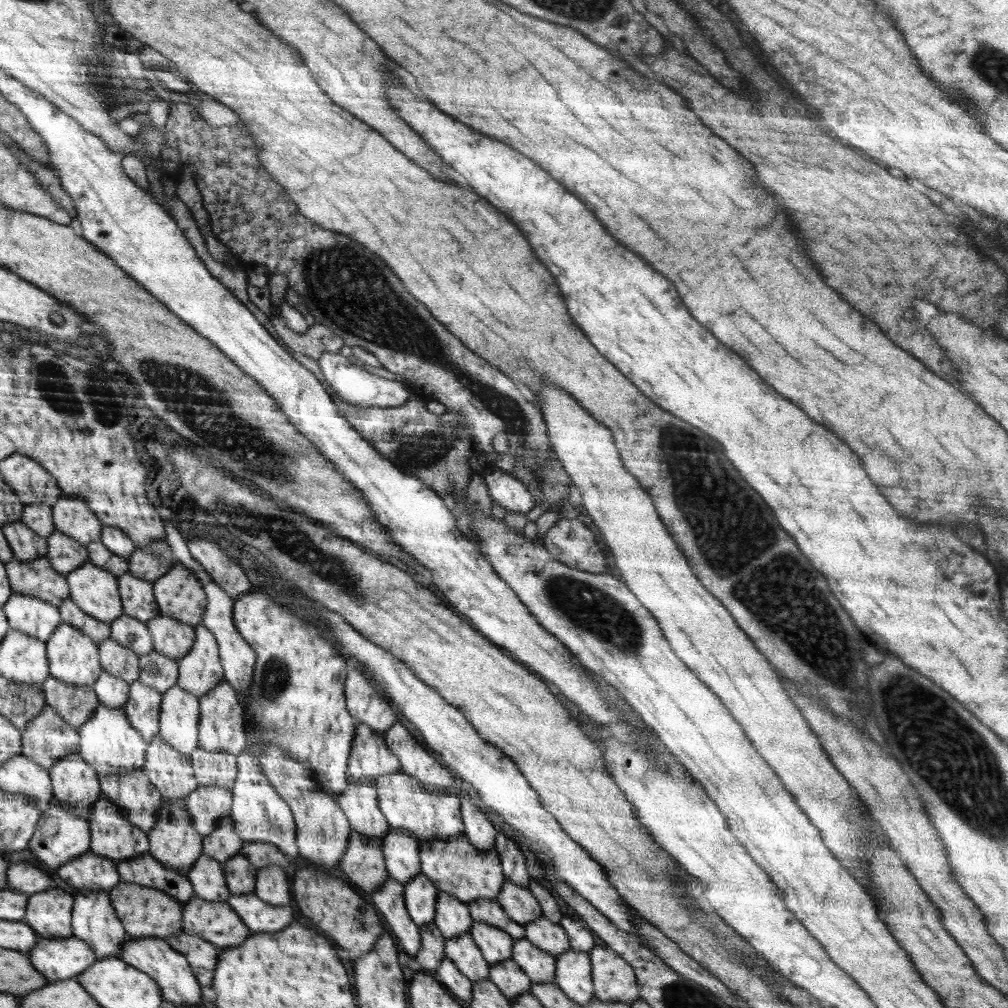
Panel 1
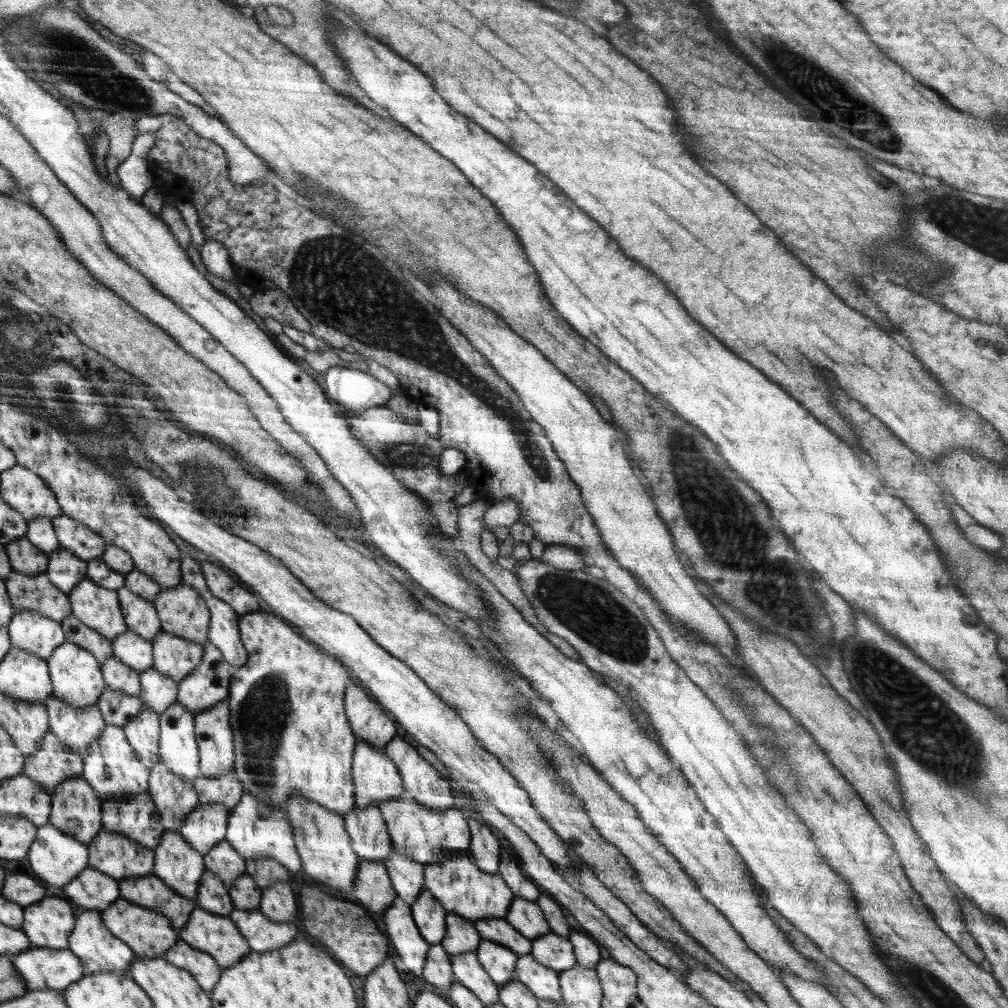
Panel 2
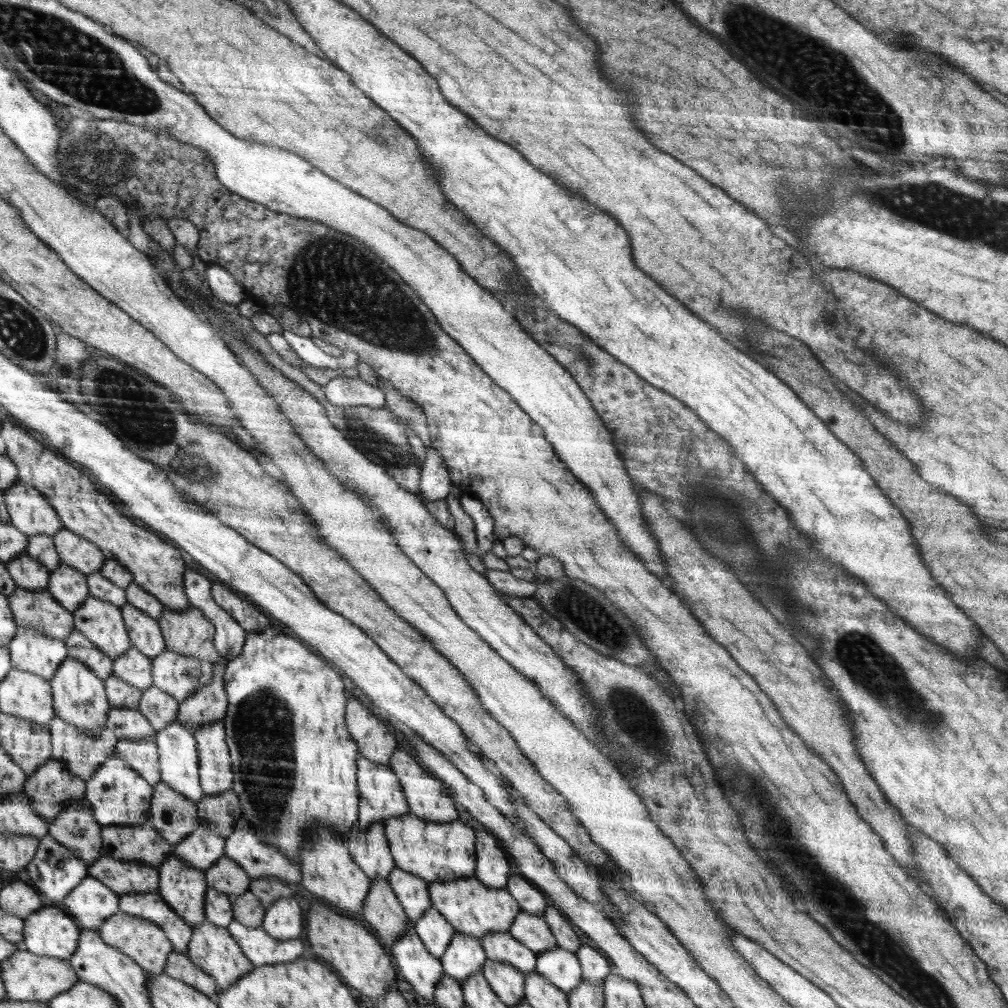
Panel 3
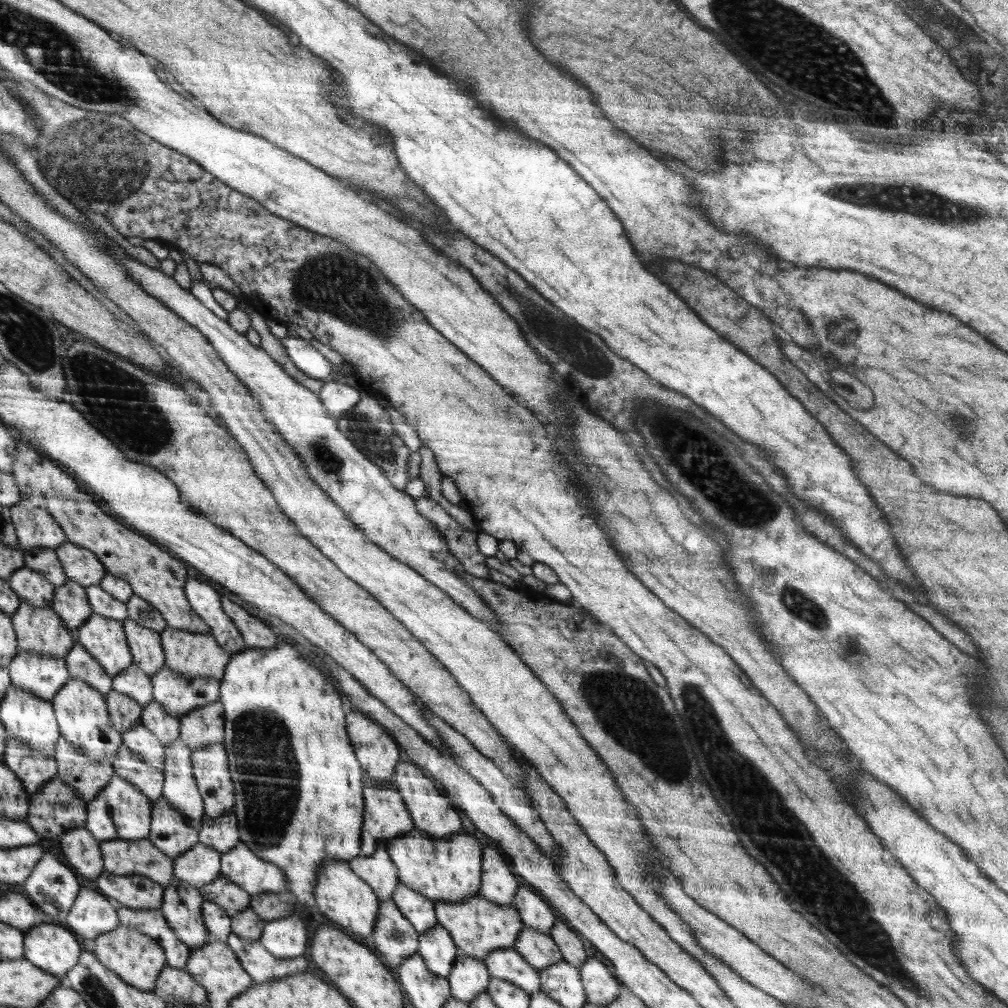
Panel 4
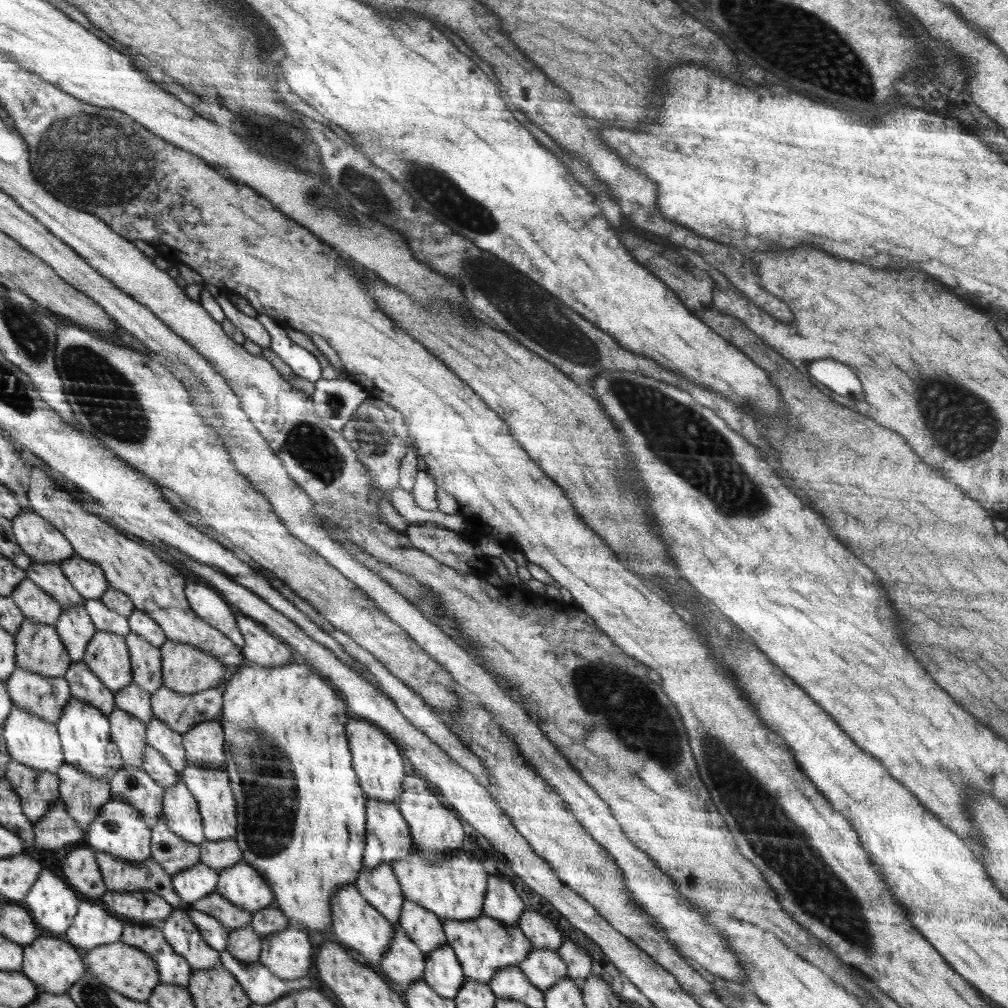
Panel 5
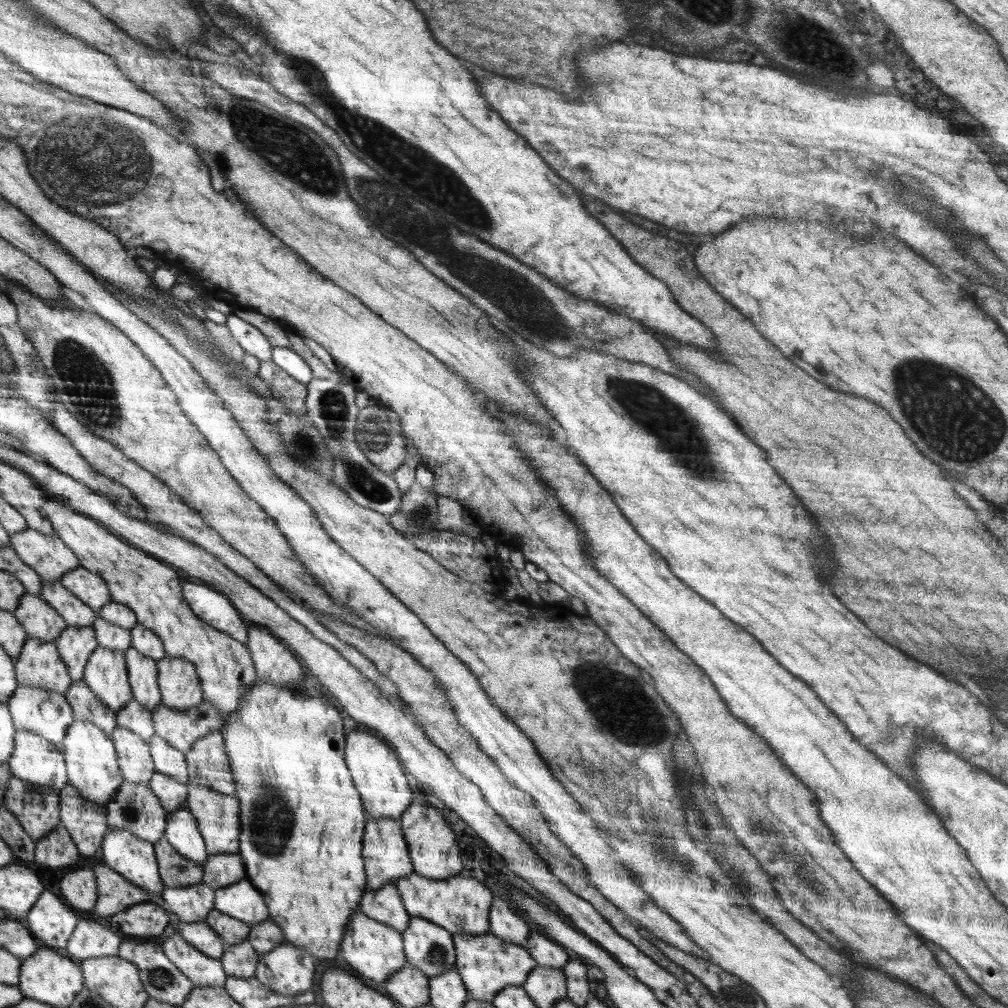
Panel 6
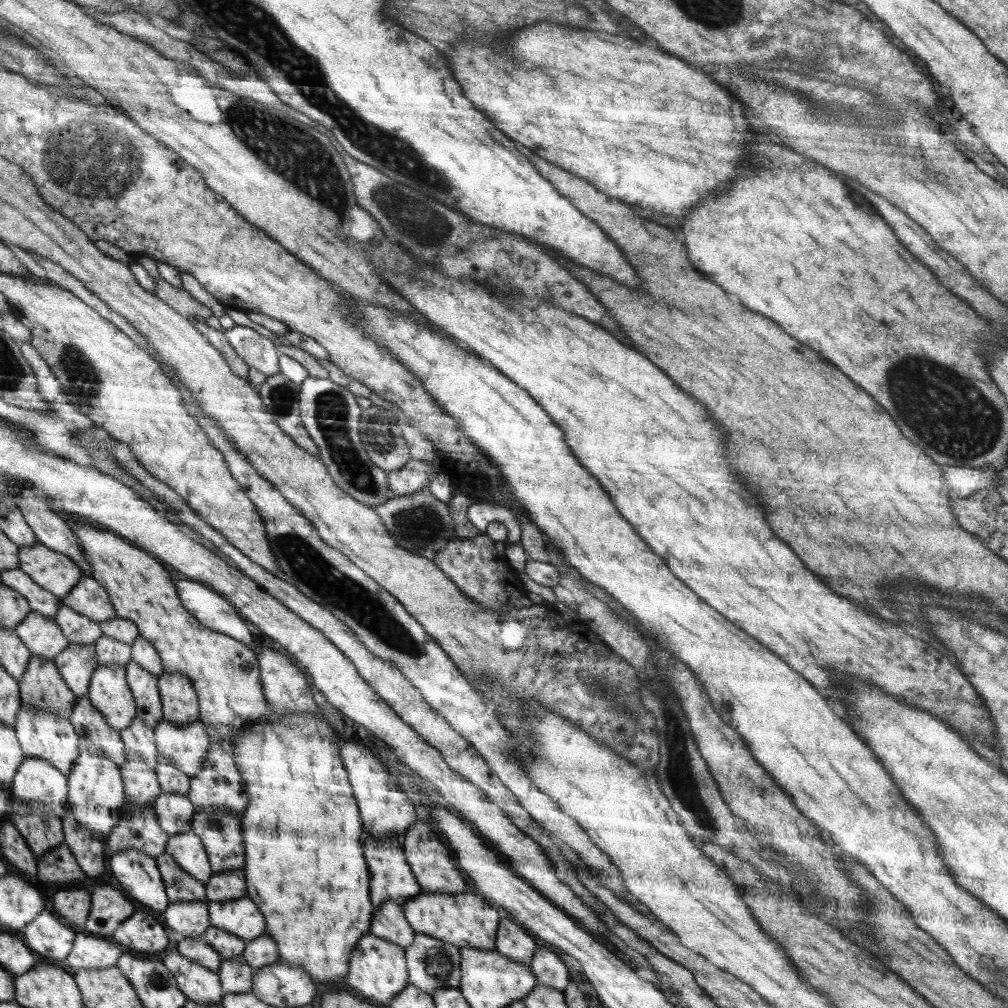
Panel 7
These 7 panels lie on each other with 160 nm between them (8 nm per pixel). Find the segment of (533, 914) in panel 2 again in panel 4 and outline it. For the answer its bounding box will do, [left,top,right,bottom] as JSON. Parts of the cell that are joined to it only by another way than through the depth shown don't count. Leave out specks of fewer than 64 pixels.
[515,926,563,971]

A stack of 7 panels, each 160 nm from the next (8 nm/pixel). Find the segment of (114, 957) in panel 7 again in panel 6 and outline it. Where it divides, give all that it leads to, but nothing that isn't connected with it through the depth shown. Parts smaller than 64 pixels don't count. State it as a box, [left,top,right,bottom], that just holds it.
[65,915,122,960]

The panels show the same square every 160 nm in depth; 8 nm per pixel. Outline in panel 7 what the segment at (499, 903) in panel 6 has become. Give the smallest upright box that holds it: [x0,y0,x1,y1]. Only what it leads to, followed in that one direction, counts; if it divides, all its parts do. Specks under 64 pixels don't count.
[496,915,538,965]

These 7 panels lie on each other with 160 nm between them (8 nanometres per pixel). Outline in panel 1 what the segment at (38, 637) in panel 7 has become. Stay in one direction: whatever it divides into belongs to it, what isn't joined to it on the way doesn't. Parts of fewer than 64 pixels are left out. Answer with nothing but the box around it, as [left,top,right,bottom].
[2,520,47,564]

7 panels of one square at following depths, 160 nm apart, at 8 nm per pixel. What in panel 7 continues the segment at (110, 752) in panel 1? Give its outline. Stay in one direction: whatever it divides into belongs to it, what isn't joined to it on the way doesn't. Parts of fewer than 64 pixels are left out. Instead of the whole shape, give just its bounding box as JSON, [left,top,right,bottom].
[110,848,170,915]

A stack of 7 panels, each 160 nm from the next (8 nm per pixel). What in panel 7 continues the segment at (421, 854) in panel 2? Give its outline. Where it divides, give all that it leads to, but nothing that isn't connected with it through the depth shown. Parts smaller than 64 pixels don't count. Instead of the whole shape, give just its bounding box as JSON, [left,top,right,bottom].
[403,891,500,951]

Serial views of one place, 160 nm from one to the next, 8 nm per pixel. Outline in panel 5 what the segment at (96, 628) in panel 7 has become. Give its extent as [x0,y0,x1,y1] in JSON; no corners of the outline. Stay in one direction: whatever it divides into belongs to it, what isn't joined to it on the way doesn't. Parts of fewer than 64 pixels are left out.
[26,562,86,607]

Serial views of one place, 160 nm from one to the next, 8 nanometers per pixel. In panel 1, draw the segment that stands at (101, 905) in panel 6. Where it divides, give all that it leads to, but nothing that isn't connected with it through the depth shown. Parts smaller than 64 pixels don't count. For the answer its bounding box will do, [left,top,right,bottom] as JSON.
[98,770,163,834]

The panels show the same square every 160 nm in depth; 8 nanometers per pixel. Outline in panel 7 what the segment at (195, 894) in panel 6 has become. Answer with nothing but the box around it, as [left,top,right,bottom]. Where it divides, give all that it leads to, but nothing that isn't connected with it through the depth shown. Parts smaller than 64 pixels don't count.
[163,901,211,938]

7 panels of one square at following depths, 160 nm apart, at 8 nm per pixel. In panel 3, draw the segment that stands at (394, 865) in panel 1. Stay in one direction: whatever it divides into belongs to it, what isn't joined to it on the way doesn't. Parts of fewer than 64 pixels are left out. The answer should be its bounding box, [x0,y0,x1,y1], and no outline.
[387,867,432,922]

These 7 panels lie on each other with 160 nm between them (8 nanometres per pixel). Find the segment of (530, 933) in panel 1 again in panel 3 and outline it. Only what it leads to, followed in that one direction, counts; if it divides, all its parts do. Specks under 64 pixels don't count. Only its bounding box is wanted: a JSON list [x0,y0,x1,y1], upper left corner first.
[536,946,583,993]

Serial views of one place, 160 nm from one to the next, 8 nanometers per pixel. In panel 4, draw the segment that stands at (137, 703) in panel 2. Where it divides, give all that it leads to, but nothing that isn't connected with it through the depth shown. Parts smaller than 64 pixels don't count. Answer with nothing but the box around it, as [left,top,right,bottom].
[123,722,164,770]

